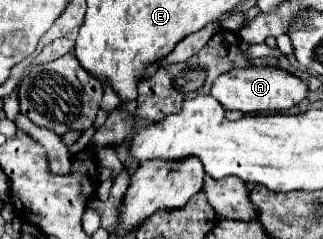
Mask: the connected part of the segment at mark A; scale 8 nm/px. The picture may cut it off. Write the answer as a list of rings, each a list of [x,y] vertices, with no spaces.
[[[243,67],[243,69],[233,69],[229,73],[223,73],[217,77],[209,91],[225,109],[233,111],[243,111],[243,113],[255,113],[255,111],[287,111],[293,105],[297,105],[301,99],[307,97],[307,85],[281,69],[273,67]]]

